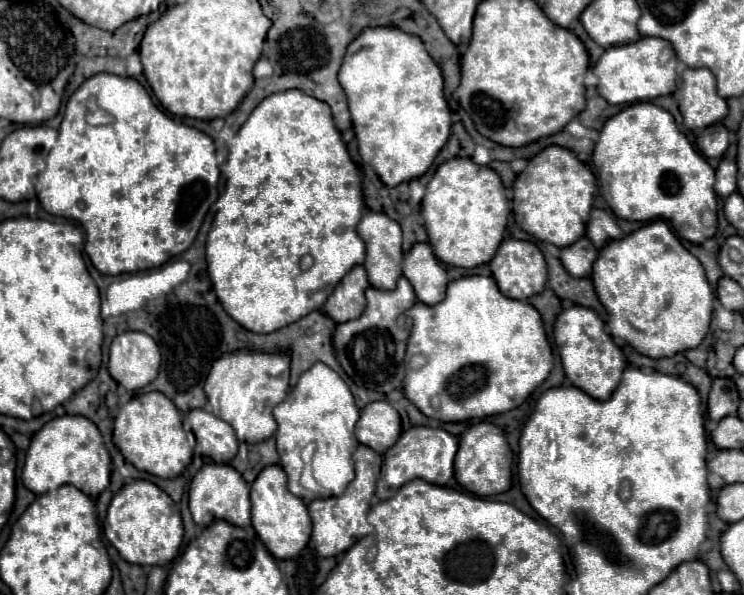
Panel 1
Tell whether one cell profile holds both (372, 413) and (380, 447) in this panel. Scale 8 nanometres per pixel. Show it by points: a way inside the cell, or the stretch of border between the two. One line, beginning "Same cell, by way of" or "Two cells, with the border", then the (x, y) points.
Same cell, by way of (387, 436)

